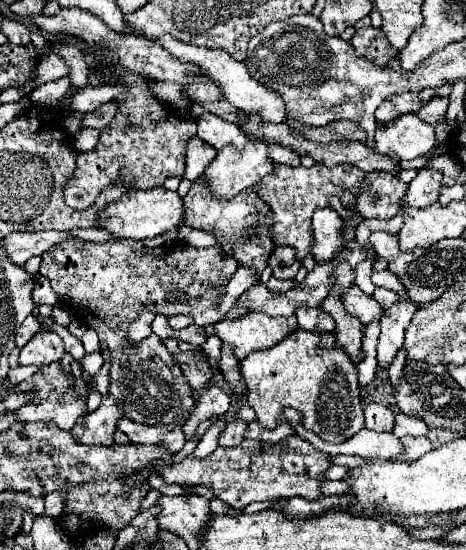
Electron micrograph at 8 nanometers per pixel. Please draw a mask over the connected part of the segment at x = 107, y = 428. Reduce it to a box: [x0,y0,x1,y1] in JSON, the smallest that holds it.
[73,394,125,444]

